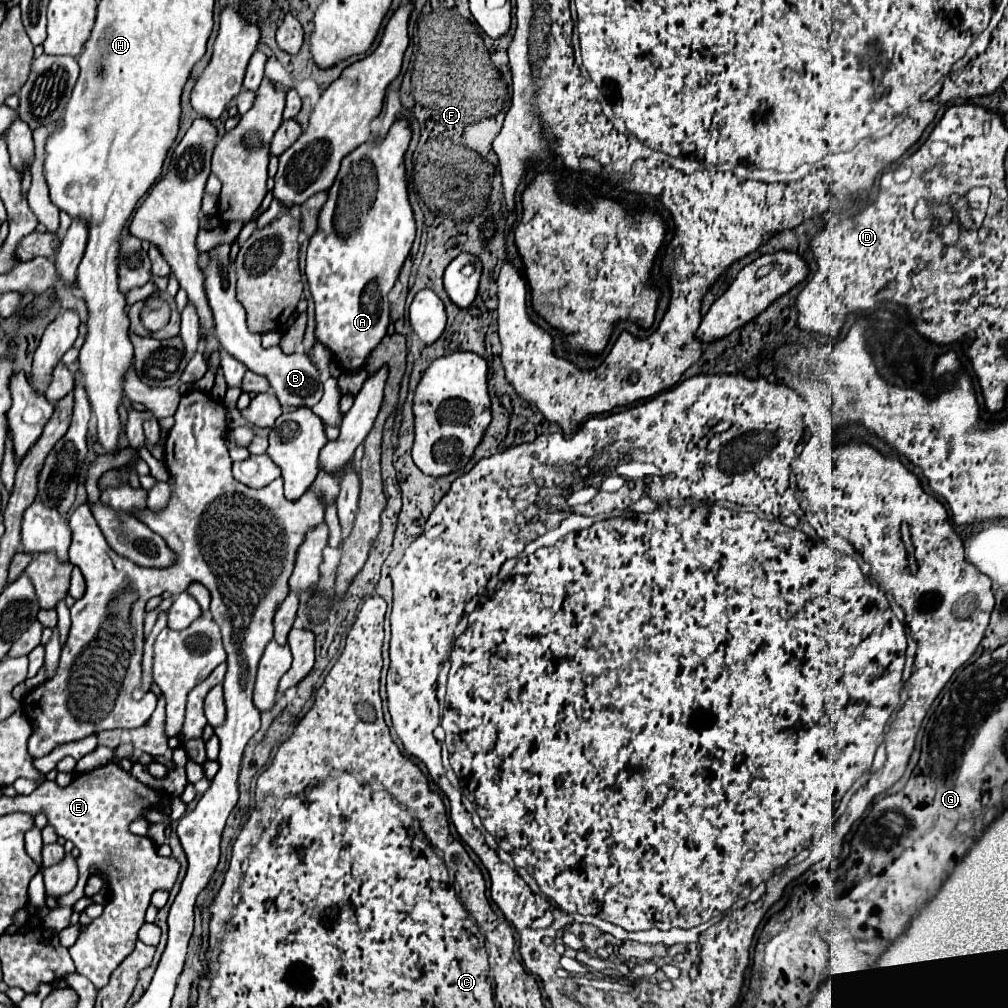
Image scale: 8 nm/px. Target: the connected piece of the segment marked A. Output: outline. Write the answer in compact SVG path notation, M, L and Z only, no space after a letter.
M406 120L392 124L382 142L364 142L342 160L342 168L328 200L322 208L316 234L310 238L306 256L306 278L316 302L316 338L332 352L338 366L346 372L364 368L372 350L386 336L390 324L388 292L398 280L400 268L414 242L414 216L408 202L408 184L404 170L404 152L410 144L410 126Z

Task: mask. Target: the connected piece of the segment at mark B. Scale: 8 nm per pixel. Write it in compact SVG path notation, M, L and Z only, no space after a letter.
M230 244L212 248L210 250L212 262L206 268L206 296L208 296L210 308L214 310L216 336L220 340L222 348L228 354L232 354L234 358L238 358L242 364L246 364L246 368L250 368L252 372L264 374L270 380L270 386L274 388L280 404L314 406L324 394L324 386L322 386L316 366L302 352L294 352L288 356L278 348L262 348L260 334L254 334L248 330L246 310L242 308L242 304L236 298L236 270L228 258L228 252L230 252Z

